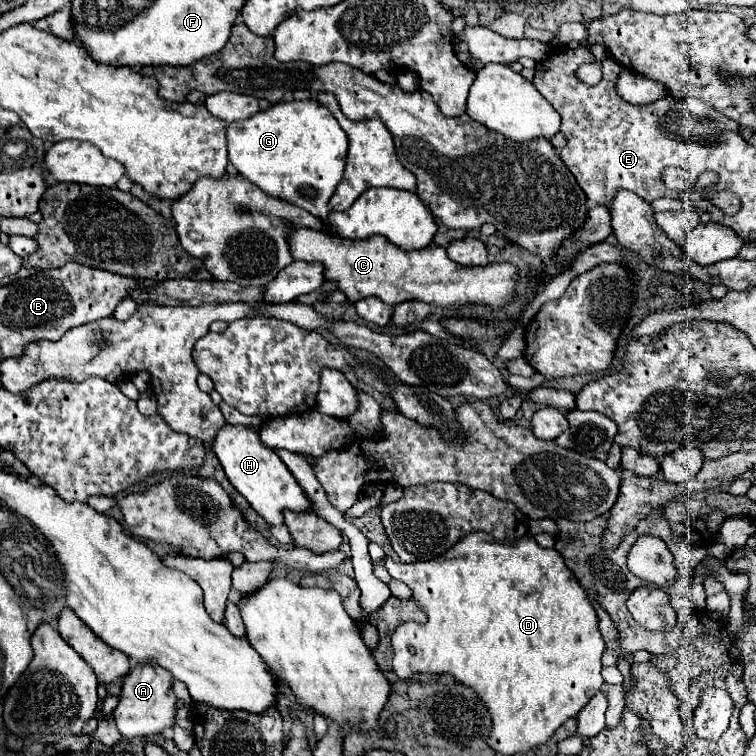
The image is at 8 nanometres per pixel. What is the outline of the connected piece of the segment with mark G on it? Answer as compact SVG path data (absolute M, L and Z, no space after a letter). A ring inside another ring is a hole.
M317 100L279 102L241 124L229 124L227 148L229 162L251 184L325 220L329 198L343 178L347 136L323 104Z

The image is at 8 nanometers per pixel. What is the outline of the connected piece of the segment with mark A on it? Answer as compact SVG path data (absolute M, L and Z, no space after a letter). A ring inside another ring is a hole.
M145 662L145 664L137 664L125 676L123 686L121 686L121 698L119 698L119 704L113 712L113 716L115 716L119 732L125 738L151 736L151 734L159 734L165 728L175 726L175 712L177 712L175 704L177 704L177 696L173 694L171 672L167 672L165 668L161 668L153 662Z

